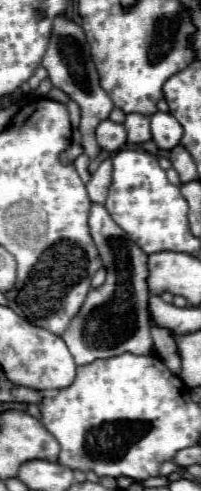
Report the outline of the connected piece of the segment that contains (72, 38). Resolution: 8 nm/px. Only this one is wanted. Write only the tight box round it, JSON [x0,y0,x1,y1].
[43,17,113,159]

